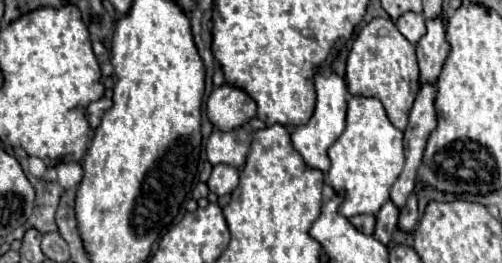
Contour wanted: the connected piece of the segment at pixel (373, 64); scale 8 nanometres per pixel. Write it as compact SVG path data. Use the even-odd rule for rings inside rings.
M374 18L356 36L346 62L346 86L354 96L372 96L384 104L388 120L404 130L408 124L408 110L420 90L418 84L416 46L410 44L394 26L390 18Z

